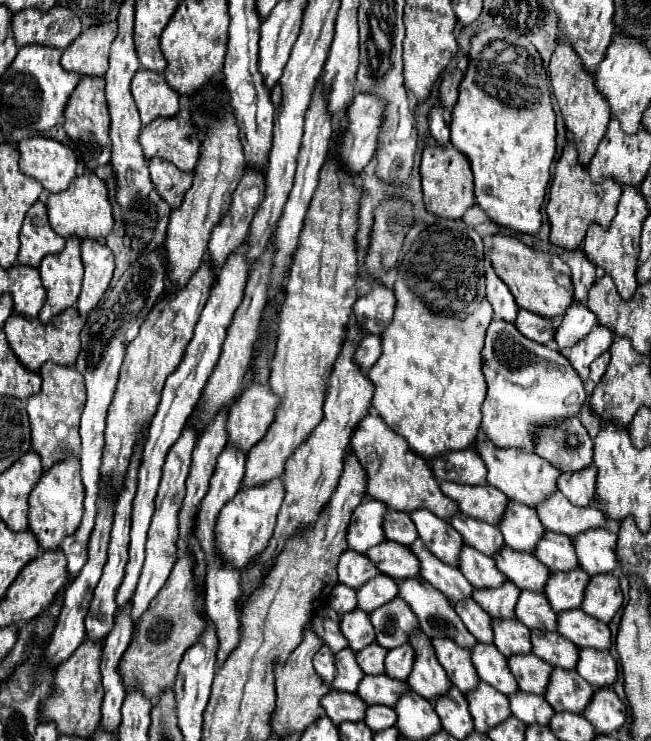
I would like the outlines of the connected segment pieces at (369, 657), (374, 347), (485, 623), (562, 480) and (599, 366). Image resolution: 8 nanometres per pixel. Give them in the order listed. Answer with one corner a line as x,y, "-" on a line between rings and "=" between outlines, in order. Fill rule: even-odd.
368,645
366,649
358,651
356,653
358,661
360,661
360,669
366,673
366,675
378,675
378,673
384,673
384,657
386,657
386,651
378,645
=
364,335
354,351
354,363
364,369
364,373
378,361
380,357
380,337
378,335
=
472,599
470,601
458,601
454,603
454,611
466,625
466,629
480,641
480,643
492,643
494,633
492,633
492,617
=
588,465
580,471
566,471
558,477
558,491
576,507
586,507
594,501
596,469
=
606,351
606,353
602,353
602,355
592,363
592,367
590,367
590,379
592,379
594,383
598,383
598,381
602,379
602,375
604,375
604,371
606,371
606,367
608,367
608,361
610,361
610,353

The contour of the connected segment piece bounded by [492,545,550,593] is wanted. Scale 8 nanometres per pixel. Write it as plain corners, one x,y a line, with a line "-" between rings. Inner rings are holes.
504,545
492,559
496,567
520,589
528,589
536,593
544,591
550,571
532,553
518,553

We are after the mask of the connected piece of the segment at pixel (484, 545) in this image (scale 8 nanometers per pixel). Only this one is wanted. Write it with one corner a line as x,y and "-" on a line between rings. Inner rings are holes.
462,513
454,515
454,519
450,519
450,525
464,537
464,545
474,547
488,557
492,557
504,545
496,525
490,525
472,517
464,517

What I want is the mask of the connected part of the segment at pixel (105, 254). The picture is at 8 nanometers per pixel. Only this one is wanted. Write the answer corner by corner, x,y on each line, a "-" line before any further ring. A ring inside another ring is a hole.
84,239
80,251
84,265
84,281
76,309
80,311
80,315
86,315
90,309
98,305
98,301
102,299
104,291
112,281
114,255
102,241
94,241
94,239

